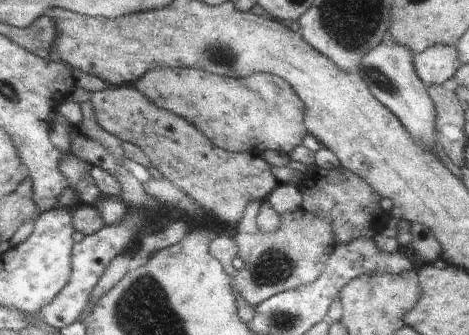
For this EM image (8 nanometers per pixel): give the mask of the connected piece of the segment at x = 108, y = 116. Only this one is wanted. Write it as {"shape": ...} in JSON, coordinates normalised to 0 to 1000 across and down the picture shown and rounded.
{"shape":[[[230,257],[222,272],[196,275],[192,304],[203,328],[205,358],[222,388],[262,421],[290,430],[316,466],[324,499],[345,513],[356,540],[399,579],[429,624],[435,621],[439,633],[456,639],[469,663],[478,663],[482,669],[478,678],[501,681],[520,639],[525,609],[537,591],[567,597],[584,567],[584,555],[595,549],[595,540],[580,522],[576,496],[559,472],[546,472],[533,460],[507,460],[507,454],[495,460],[456,436],[431,394],[414,388],[414,376],[405,376],[394,352],[384,352],[377,340],[362,340],[358,328],[345,328],[339,316],[320,310],[286,257]]]}

